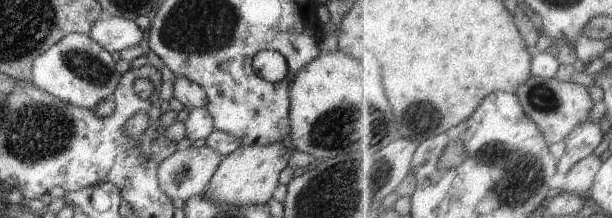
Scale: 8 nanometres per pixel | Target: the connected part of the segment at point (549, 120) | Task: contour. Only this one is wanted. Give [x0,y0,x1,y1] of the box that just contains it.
[518,76,596,143]

